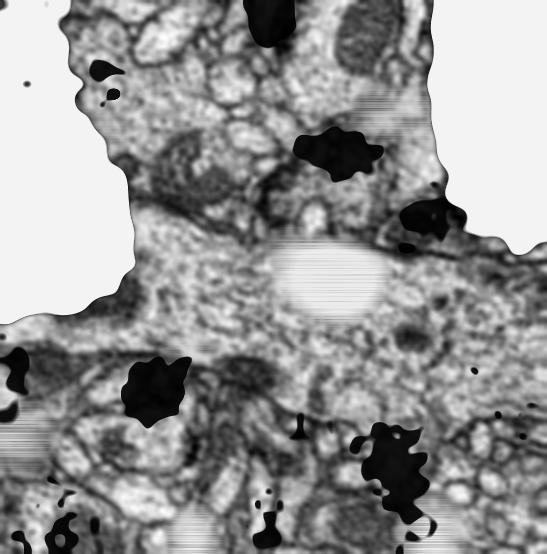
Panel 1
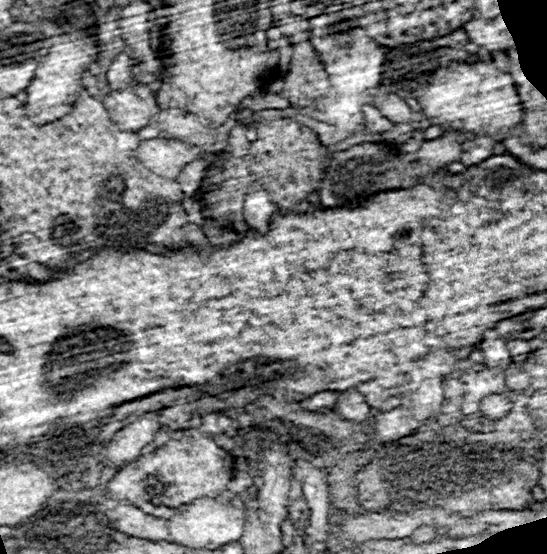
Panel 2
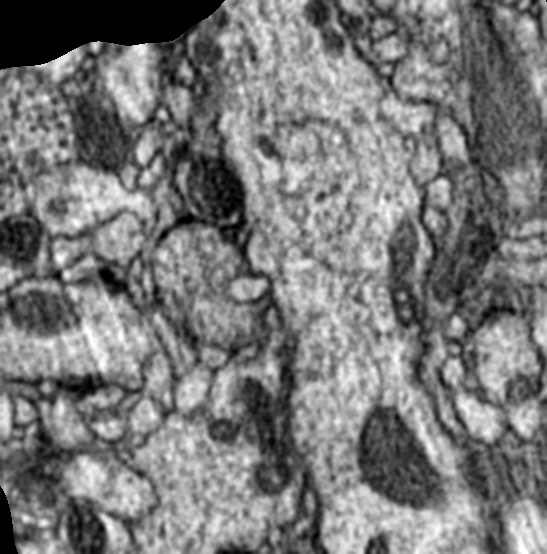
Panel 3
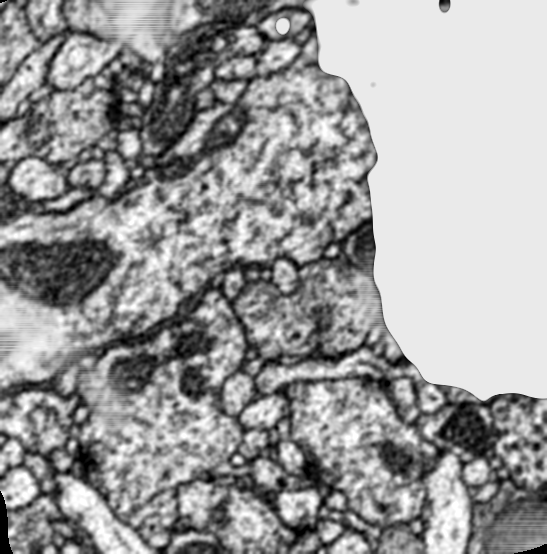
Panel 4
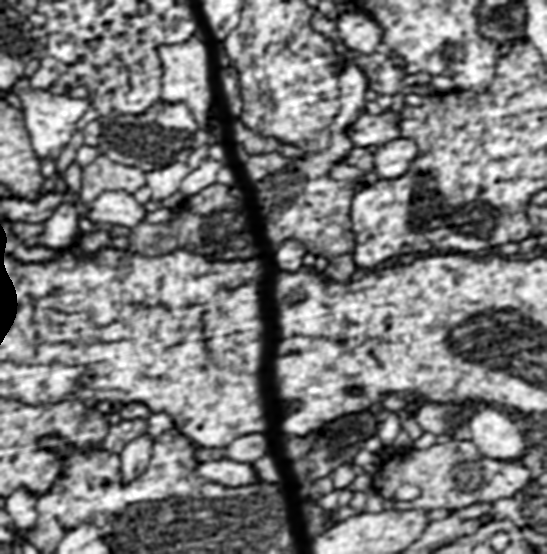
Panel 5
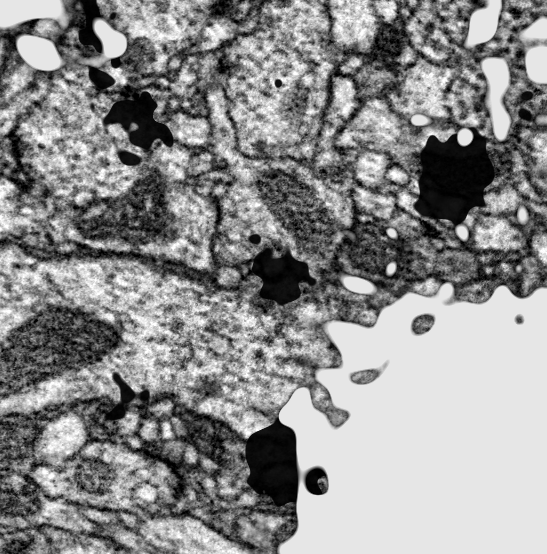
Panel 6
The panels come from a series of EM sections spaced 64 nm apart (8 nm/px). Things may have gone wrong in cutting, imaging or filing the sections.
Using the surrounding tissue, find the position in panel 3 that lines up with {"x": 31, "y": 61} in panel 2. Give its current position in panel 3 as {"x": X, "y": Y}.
{"x": 97, "y": 517}

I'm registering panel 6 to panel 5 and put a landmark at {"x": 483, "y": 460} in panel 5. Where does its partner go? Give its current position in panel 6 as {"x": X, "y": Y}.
{"x": 77, "y": 458}

